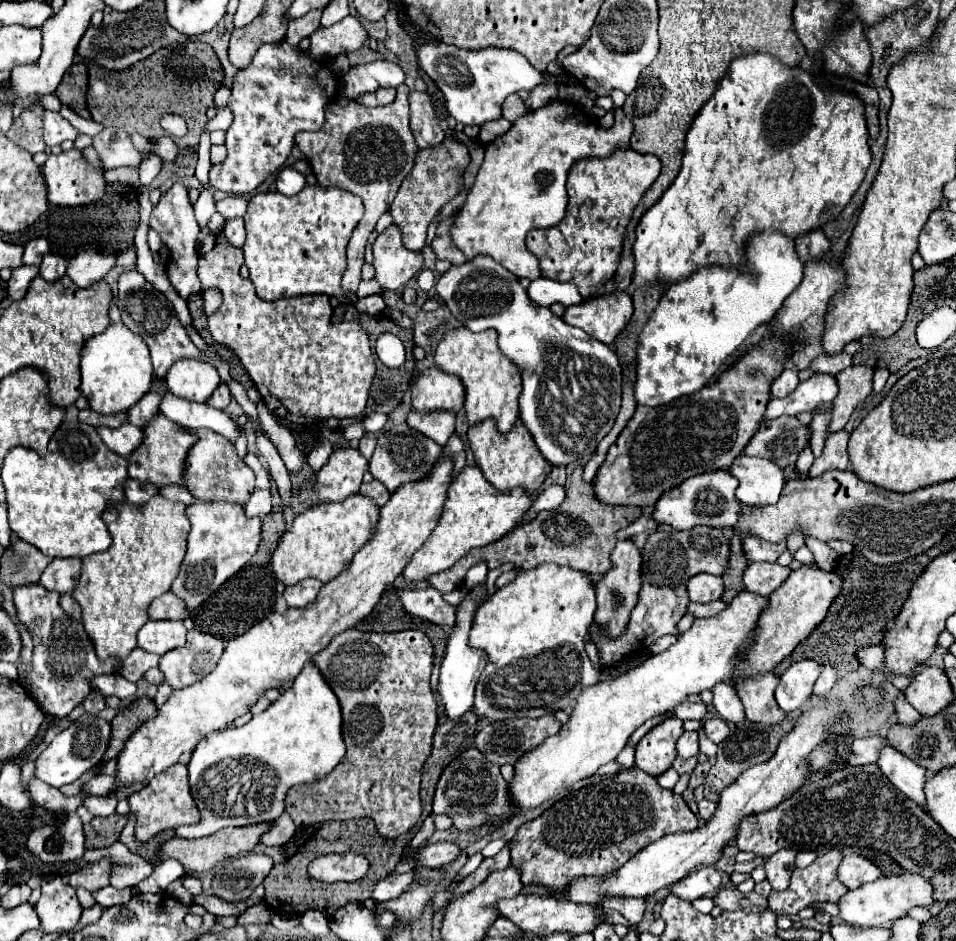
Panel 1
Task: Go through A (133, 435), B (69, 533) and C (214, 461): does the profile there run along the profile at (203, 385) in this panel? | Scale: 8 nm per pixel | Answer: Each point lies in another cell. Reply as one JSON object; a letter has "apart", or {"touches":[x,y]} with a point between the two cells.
{"A":"apart","B":"apart","C":"apart"}

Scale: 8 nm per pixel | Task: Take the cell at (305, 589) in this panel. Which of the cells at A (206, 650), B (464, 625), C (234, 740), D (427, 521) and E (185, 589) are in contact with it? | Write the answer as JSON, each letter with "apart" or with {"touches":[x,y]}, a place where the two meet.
{"A":"apart","B":"apart","C":"apart","D":{"touches":[308,603]},"E":"apart"}

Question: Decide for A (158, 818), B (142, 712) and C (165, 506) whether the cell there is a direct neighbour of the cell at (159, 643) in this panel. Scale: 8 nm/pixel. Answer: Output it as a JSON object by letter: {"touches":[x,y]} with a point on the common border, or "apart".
{"A":"apart","B":"apart","C":{"touches":[138,631]}}

